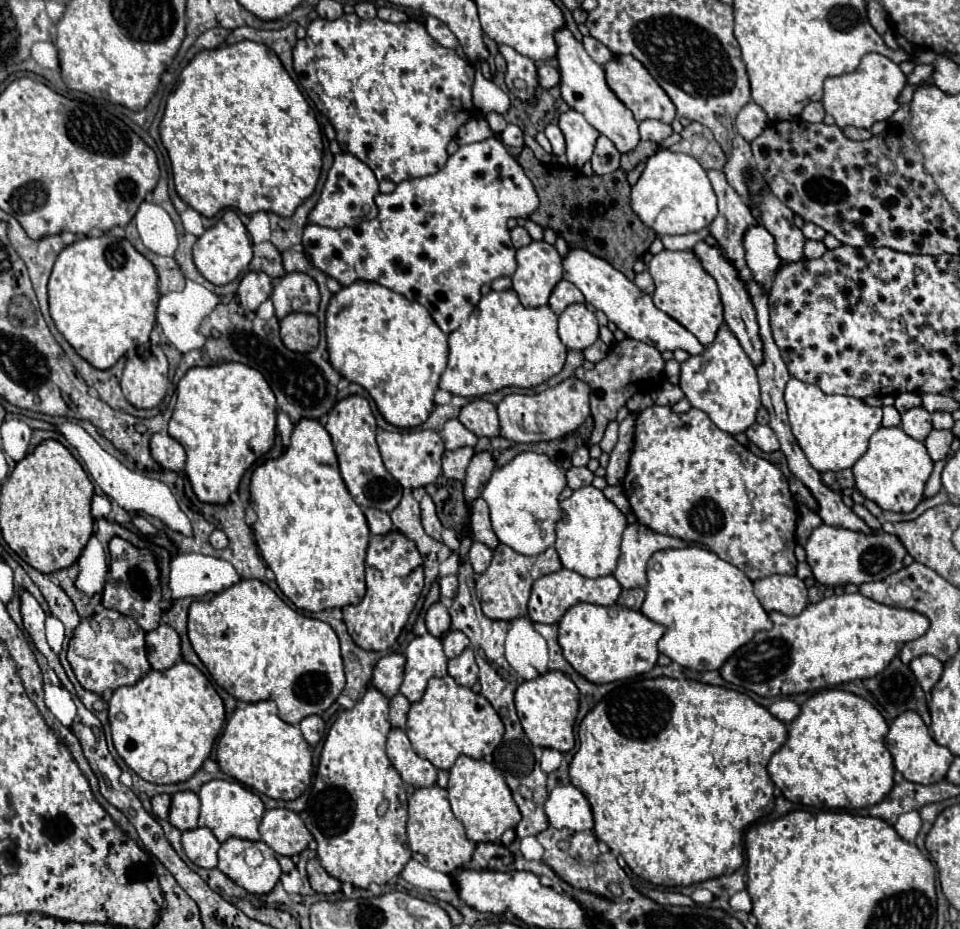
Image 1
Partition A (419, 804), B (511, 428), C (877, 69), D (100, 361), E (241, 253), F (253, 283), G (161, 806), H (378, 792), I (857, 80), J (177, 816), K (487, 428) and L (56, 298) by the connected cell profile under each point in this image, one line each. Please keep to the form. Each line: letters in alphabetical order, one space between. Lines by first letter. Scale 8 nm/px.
A
B
C I
D L
E
F
G
H
J
K

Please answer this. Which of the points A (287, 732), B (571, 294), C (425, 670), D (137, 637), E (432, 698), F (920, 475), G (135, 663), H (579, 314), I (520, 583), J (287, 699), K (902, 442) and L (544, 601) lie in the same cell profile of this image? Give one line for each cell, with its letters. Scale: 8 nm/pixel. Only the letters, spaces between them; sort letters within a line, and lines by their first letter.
A
B
C
D G
E
F K
H
I
J
L

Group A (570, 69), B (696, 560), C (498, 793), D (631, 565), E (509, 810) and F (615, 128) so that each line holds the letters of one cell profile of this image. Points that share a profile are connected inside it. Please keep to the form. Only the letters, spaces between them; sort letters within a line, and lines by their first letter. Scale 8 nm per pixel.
A F
B
C E
D

